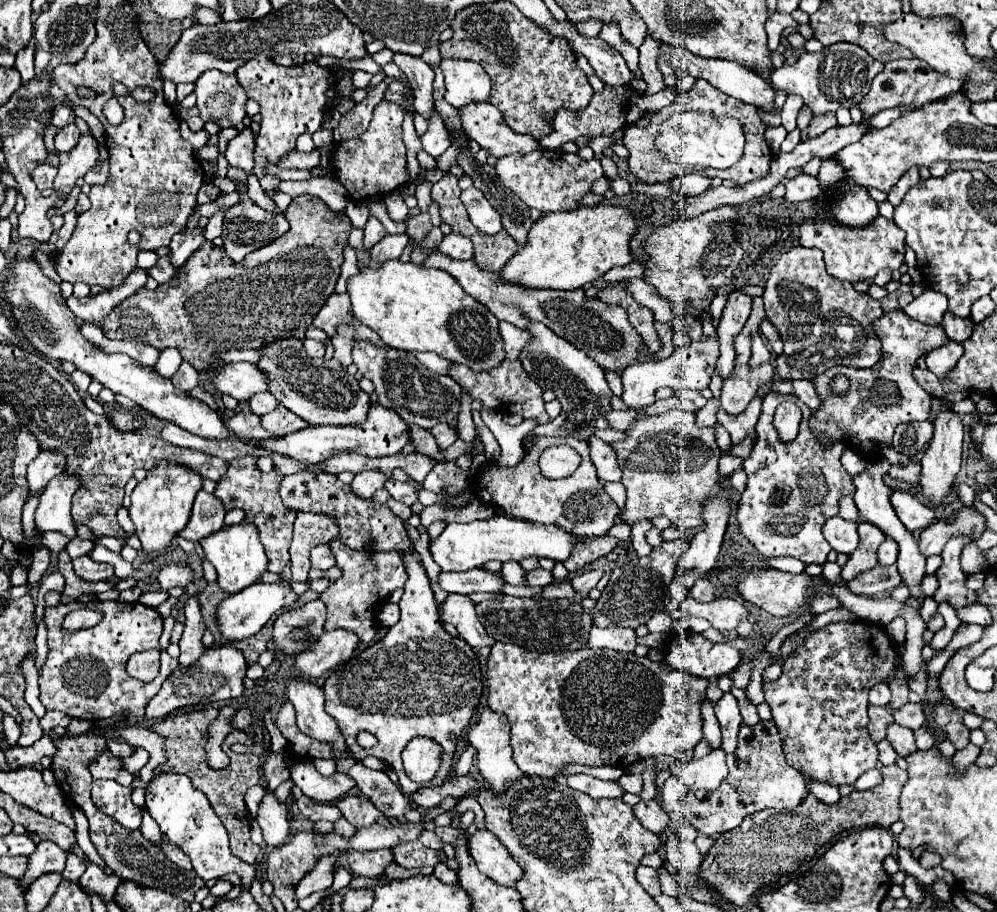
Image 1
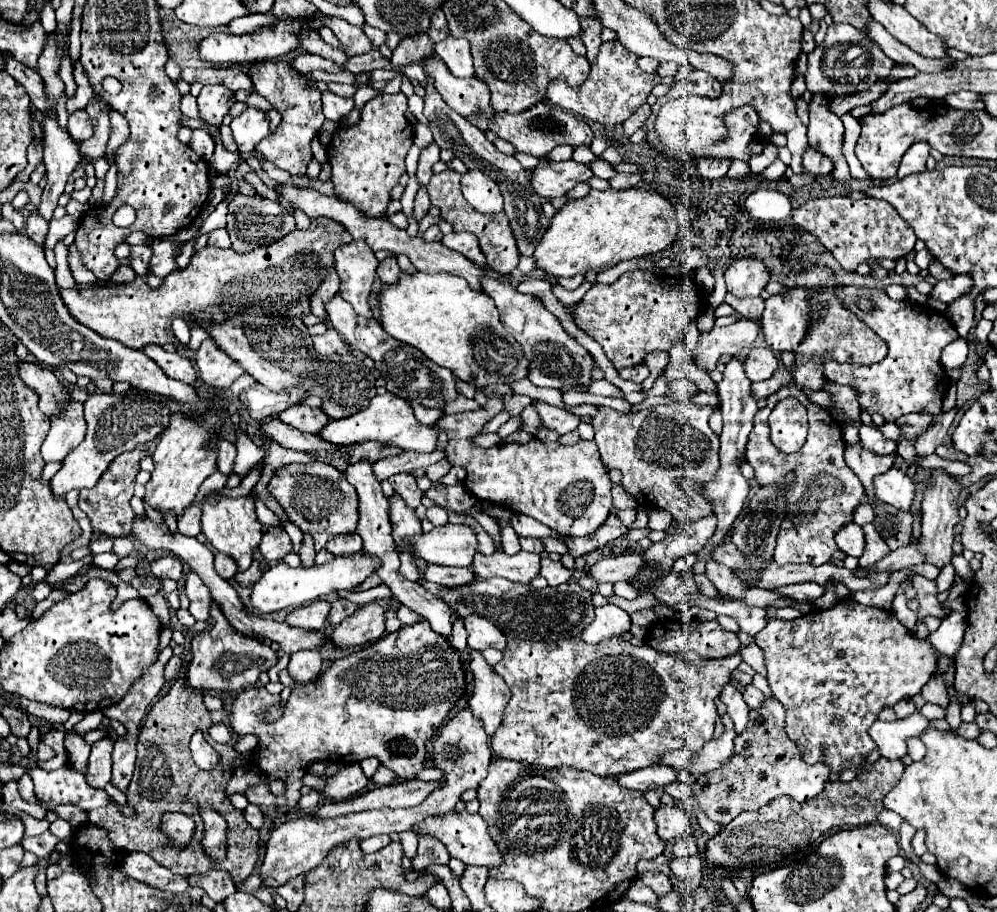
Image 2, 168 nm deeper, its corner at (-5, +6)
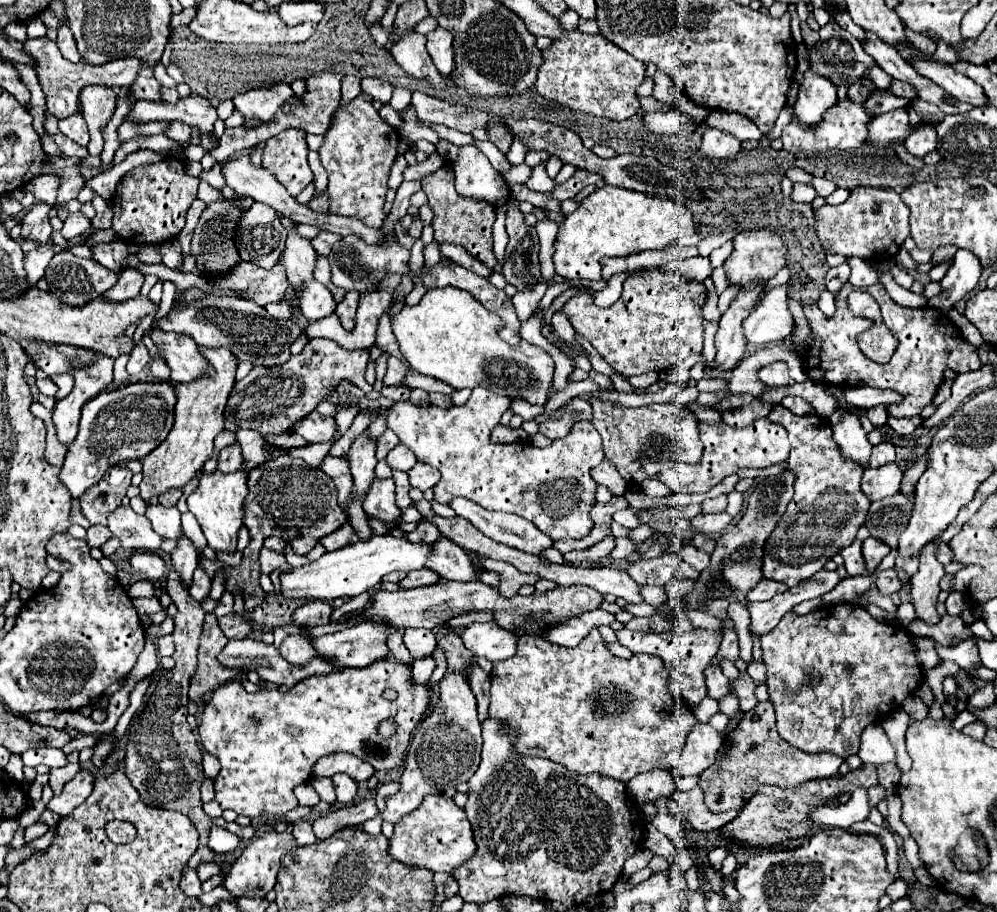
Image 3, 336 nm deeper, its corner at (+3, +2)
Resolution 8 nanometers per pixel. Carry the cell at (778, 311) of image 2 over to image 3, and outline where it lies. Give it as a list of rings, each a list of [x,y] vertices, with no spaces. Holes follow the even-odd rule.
[[[845,283],[841,287],[841,291],[835,295],[837,311],[831,317],[827,317],[817,307],[817,303],[803,305],[803,313],[809,323],[809,337],[803,341],[803,347],[795,345],[795,341],[793,341],[797,327],[793,327],[791,335],[787,335],[787,339],[783,339],[783,345],[787,345],[789,351],[795,353],[803,361],[805,373],[809,379],[823,383],[825,387],[829,381],[835,387],[867,385],[867,387],[877,387],[877,389],[891,389],[891,391],[899,393],[903,399],[901,399],[901,403],[887,405],[889,415],[899,415],[899,417],[907,415],[909,417],[909,415],[919,415],[923,411],[923,407],[933,401],[933,397],[941,385],[945,369],[955,369],[959,373],[981,369],[981,361],[977,357],[977,347],[967,343],[959,335],[959,329],[953,325],[953,321],[949,317],[945,317],[943,313],[939,313],[931,307],[919,307],[919,309],[901,307],[889,297],[885,287],[881,287],[881,285],[861,287],[861,291],[867,291],[879,303],[883,323],[897,339],[897,349],[889,363],[885,363],[885,365],[871,363],[871,359],[863,357],[863,353],[857,349],[857,341],[855,341],[855,337],[859,333],[863,333],[865,329],[871,327],[871,321],[853,317],[847,311],[845,297],[851,291],[855,291],[855,287],[849,283]]]

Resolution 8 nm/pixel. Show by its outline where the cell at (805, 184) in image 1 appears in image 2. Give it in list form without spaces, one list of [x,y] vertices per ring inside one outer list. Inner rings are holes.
[[[807,147],[803,151],[803,167],[807,173],[819,177],[819,175],[827,175],[833,169],[833,161],[829,157],[825,157],[821,151]]]

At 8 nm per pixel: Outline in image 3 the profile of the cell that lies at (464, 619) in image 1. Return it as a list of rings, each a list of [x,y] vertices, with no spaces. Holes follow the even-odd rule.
[[[471,623],[463,631],[463,643],[475,657],[501,661],[515,655],[517,637],[495,623]]]

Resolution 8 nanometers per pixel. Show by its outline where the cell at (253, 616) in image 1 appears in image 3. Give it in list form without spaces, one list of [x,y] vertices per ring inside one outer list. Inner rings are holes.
[[[373,535],[369,541],[357,541],[351,547],[343,547],[331,553],[321,555],[317,561],[291,569],[279,575],[279,597],[285,601],[333,601],[341,597],[357,597],[381,583],[381,577],[393,571],[413,571],[425,567],[425,561],[431,557],[433,543],[413,543],[405,537]]]

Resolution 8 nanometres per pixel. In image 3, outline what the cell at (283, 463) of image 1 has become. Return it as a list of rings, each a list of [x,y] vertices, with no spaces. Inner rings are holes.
[[[389,429],[377,439],[377,459],[385,459],[385,455],[399,443],[399,439],[395,437],[395,433],[391,433]]]

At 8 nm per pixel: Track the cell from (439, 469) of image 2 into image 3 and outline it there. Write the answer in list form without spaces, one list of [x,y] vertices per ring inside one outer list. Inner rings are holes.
[[[417,463],[407,475],[409,475],[411,485],[417,487],[417,489],[421,489],[421,491],[425,491],[429,487],[435,487],[437,481],[439,481],[439,477],[441,477],[439,471],[435,471],[435,467],[431,467],[427,463]]]

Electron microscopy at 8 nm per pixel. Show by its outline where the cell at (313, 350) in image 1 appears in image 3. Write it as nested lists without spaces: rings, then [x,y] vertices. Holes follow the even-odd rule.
[[[311,339],[299,355],[293,355],[283,365],[269,367],[269,389],[233,389],[225,407],[225,419],[241,429],[253,429],[263,435],[289,431],[293,423],[311,413],[341,379],[351,379],[369,393],[373,387],[365,381],[367,359],[369,351],[347,351],[331,339]]]

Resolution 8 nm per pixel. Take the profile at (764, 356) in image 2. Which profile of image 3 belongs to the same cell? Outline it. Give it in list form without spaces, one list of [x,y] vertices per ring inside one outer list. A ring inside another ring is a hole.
[[[777,361],[771,365],[765,365],[757,371],[757,377],[761,383],[769,385],[769,387],[777,387],[777,385],[787,385],[789,383],[789,373],[787,373],[787,363]]]

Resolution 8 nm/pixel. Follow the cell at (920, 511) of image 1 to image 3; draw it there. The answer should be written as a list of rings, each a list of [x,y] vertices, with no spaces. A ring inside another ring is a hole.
[[[887,463],[883,467],[869,467],[863,471],[861,479],[861,491],[869,497],[869,501],[893,497],[901,489],[901,477],[903,473],[895,463]]]

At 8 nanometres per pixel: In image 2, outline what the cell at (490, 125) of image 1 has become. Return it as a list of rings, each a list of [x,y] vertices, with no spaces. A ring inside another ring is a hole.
[[[435,53],[427,57],[427,61],[423,61],[421,65],[423,65],[425,75],[433,79],[435,89],[453,111],[457,111],[463,117],[473,115],[479,109],[487,117],[493,115],[493,107],[489,103],[491,95],[485,83],[481,83],[475,77],[465,77],[465,79],[455,77]]]

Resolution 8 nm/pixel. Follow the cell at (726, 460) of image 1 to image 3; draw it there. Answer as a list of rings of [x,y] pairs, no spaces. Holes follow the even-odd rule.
[[[757,287],[753,291],[739,291],[735,301],[729,305],[727,313],[719,321],[719,331],[715,335],[715,347],[717,347],[715,363],[717,365],[711,367],[711,373],[719,379],[727,379],[731,369],[743,359],[747,341],[743,339],[741,323],[751,313],[761,289],[763,287]]]

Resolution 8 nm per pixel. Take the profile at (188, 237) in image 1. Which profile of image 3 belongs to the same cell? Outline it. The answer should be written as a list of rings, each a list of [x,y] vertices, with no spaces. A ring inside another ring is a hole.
[[[127,267],[121,275],[119,275],[119,283],[109,289],[107,293],[103,293],[105,299],[111,299],[111,301],[127,301],[127,299],[133,299],[139,295],[141,291],[141,285],[143,285],[143,273],[135,267]]]

